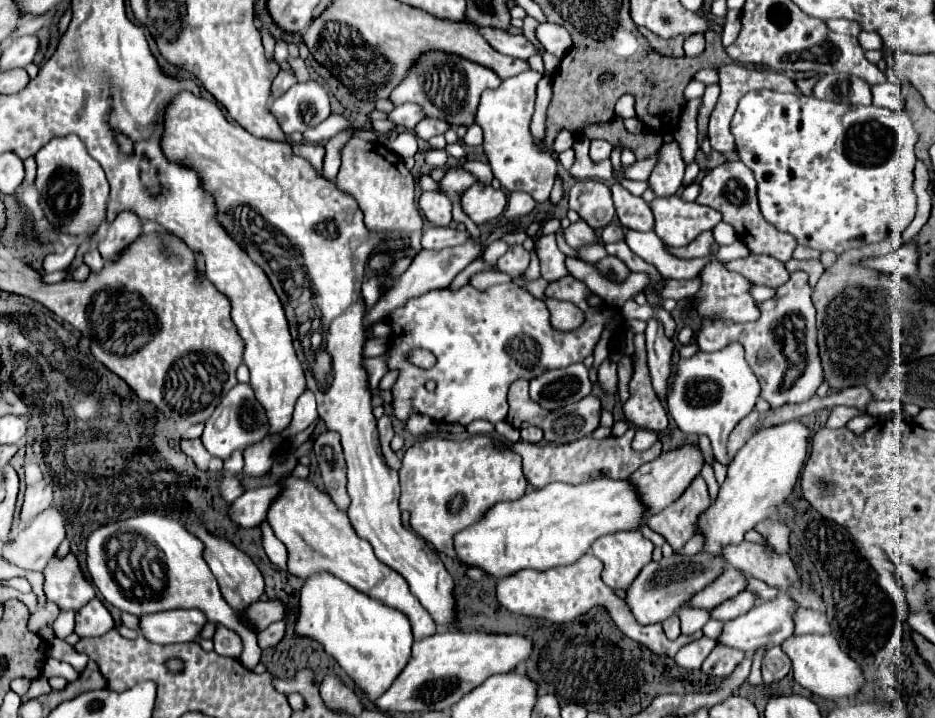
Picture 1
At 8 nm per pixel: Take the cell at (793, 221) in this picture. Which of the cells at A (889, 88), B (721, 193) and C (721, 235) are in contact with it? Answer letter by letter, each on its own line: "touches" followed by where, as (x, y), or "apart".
A: touches (883, 107)
B: touches (759, 207)
C: apart

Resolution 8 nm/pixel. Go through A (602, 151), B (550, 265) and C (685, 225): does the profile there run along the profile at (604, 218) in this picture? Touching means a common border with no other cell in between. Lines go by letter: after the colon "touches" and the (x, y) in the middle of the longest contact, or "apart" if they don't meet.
A: apart
B: apart
C: apart

